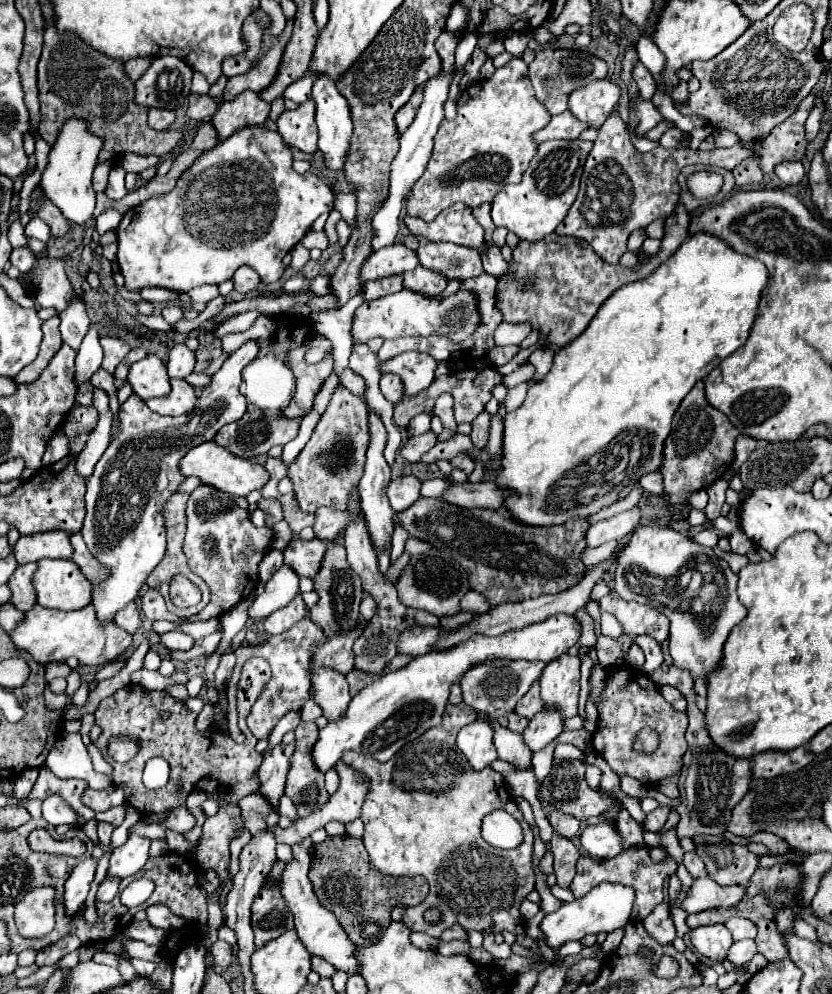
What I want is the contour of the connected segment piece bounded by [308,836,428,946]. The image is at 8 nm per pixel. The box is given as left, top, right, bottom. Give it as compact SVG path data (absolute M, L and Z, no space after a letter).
M336 836L314 848L314 858L308 874L314 894L326 910L332 910L346 934L356 946L372 946L382 938L382 930L390 924L390 912L394 906L416 906L428 894L428 884L422 876L416 878L394 878L380 870L374 870L368 862L366 848L360 838Z

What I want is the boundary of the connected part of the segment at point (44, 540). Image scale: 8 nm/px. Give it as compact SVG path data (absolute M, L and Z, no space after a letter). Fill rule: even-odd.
M42 532L20 536L14 546L18 564L40 562L44 558L70 558L74 548L70 546L70 532Z

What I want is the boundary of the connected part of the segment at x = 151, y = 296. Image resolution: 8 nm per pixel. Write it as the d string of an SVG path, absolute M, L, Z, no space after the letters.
M150 287L143 288L140 291L140 296L143 300L150 303L166 303L176 300L179 293L160 287Z

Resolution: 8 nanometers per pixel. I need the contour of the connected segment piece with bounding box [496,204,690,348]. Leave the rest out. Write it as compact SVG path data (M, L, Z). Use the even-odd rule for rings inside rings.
M676 206L674 214L666 218L664 238L658 254L650 256L642 266L624 268L620 264L608 264L594 250L572 236L550 234L538 242L520 240L514 248L514 258L510 262L510 272L498 280L496 300L498 308L504 314L504 322L530 322L532 328L538 328L542 336L548 338L550 346L566 346L576 336L584 332L590 324L602 302L620 286L636 282L652 274L670 254L688 238L690 214L684 206Z

